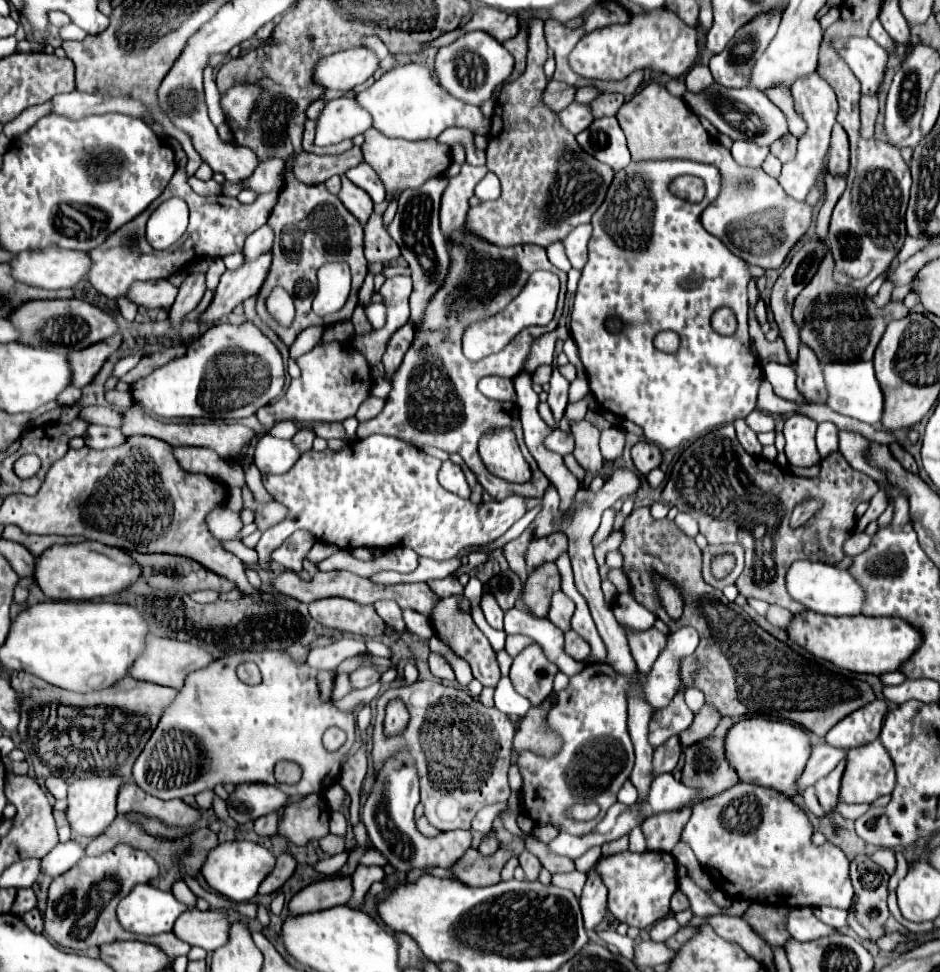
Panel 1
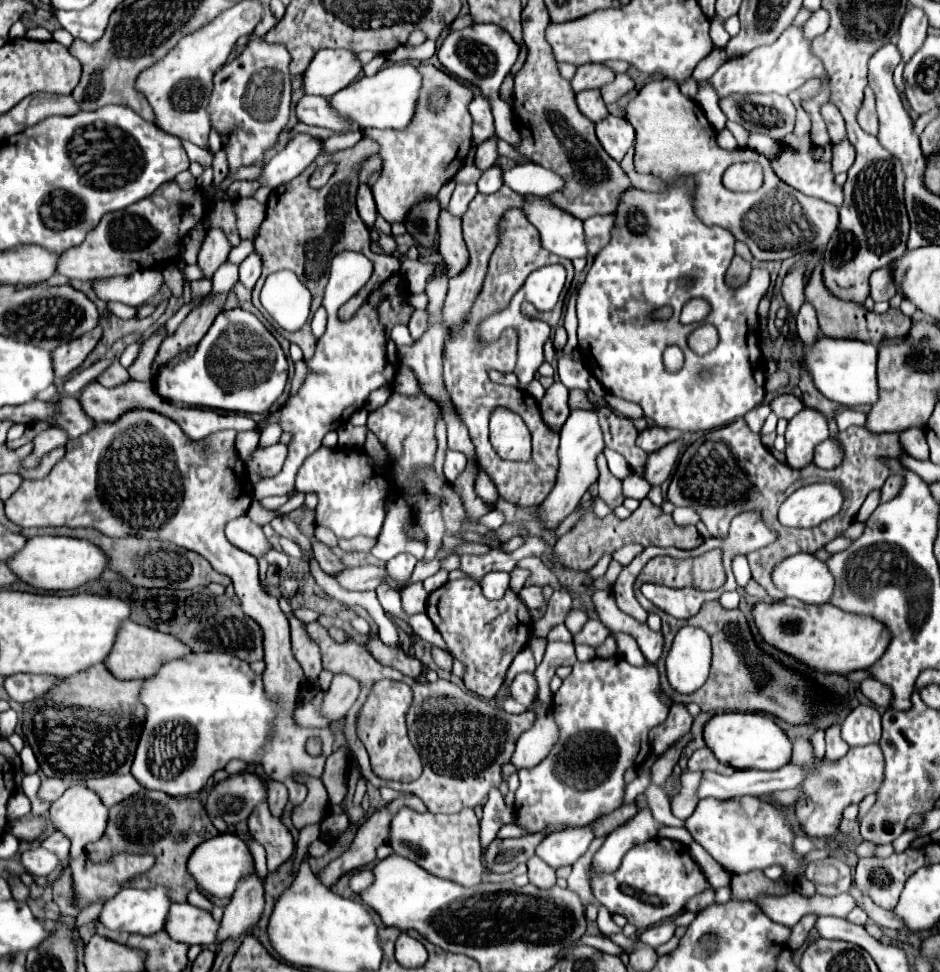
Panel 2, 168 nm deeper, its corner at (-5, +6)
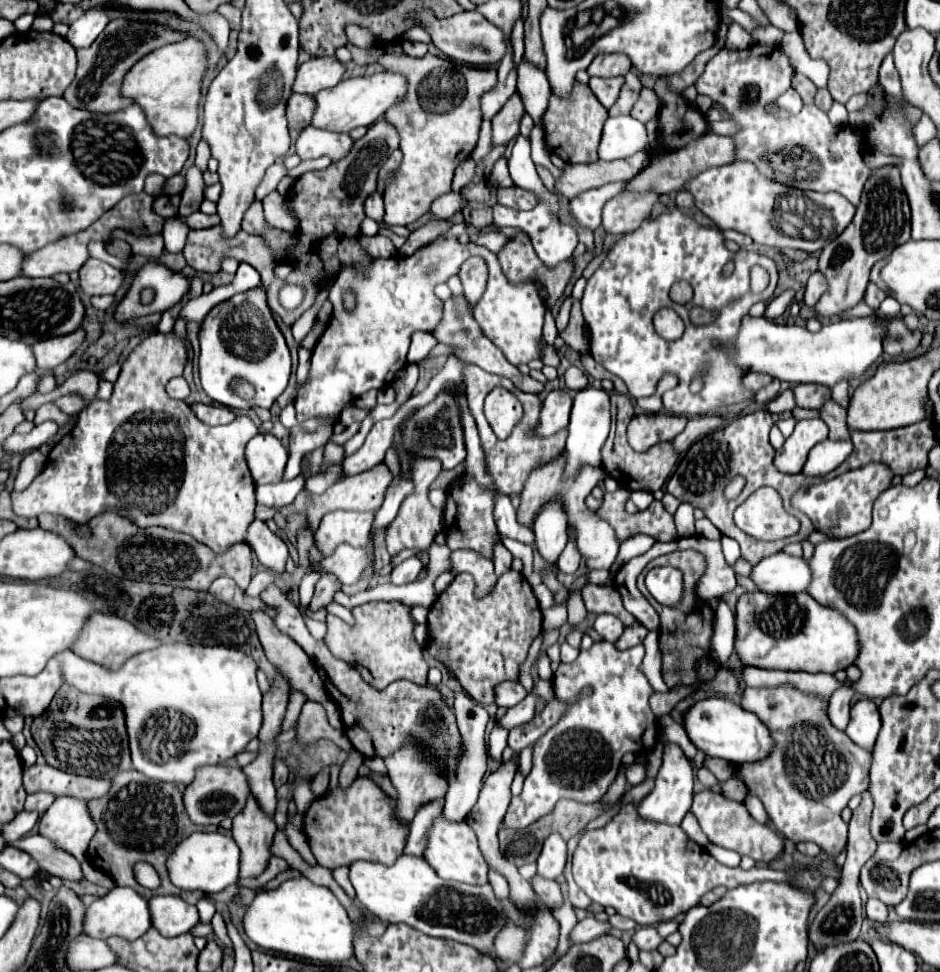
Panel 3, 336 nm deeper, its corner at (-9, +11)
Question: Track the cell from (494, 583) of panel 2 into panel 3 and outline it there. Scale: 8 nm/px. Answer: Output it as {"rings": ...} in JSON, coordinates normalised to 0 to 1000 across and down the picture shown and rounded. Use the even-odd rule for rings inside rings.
{"rings":[[[534,557],[526,559],[526,581],[528,581],[528,592],[532,594],[534,590],[543,587],[543,579],[545,579],[545,569],[534,561]]]}

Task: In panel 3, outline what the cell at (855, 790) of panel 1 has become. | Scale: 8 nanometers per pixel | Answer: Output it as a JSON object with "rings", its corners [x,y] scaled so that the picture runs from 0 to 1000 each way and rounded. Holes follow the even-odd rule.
{"rings":[[[828,705],[828,707],[794,707],[789,709],[787,727],[800,731],[809,738],[809,742],[819,750],[823,760],[823,769],[817,779],[800,785],[787,785],[787,795],[791,799],[796,816],[802,816],[815,830],[826,855],[845,865],[864,865],[872,869],[874,878],[881,882],[891,882],[902,863],[902,849],[896,845],[894,834],[902,828],[904,820],[923,812],[923,793],[928,775],[906,764],[906,760],[889,750],[881,740],[881,721],[872,719],[870,715],[855,713],[843,705]]]}

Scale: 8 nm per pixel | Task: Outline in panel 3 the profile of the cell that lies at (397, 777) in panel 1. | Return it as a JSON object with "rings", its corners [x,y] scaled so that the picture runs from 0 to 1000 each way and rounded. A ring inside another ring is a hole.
{"rings":[[[470,838],[464,843],[462,851],[455,857],[455,871],[451,884],[464,894],[470,904],[494,906],[498,910],[517,910],[519,908],[519,890],[511,880],[506,859],[498,851],[496,845],[491,847],[477,847]]]}

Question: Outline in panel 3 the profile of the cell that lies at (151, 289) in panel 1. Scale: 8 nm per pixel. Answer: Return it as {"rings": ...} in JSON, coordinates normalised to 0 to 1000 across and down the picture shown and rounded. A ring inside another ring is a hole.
{"rings":[[[96,264],[83,279],[85,299],[91,303],[121,303],[130,293],[130,279]]]}

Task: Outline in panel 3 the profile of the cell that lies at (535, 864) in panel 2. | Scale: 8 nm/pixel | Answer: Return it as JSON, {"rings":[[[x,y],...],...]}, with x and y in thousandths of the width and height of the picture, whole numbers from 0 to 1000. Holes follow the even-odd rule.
{"rings":[[[568,902],[568,904],[566,904],[566,913],[568,913],[574,929],[579,929],[583,935],[596,933],[596,931],[600,929],[600,923],[598,923],[598,919],[596,919],[596,910],[594,910],[591,906]]]}

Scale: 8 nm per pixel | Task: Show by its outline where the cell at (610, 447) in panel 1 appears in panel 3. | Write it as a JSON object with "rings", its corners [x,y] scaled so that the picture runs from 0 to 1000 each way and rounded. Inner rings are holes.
{"rings":[[[655,402],[649,404],[651,408],[651,417],[655,417],[655,450],[653,450],[653,460],[647,468],[643,468],[640,472],[640,483],[660,497],[660,501],[668,503],[668,505],[700,505],[704,503],[704,499],[709,497],[711,489],[713,489],[718,481],[721,474],[722,467],[717,462],[717,456],[715,454],[706,454],[706,456],[700,456],[698,460],[685,464],[685,466],[679,466],[679,464],[672,464],[672,460],[668,460],[668,454],[666,454],[666,439],[674,427],[674,415],[670,413],[670,408],[666,406],[660,406]]]}

